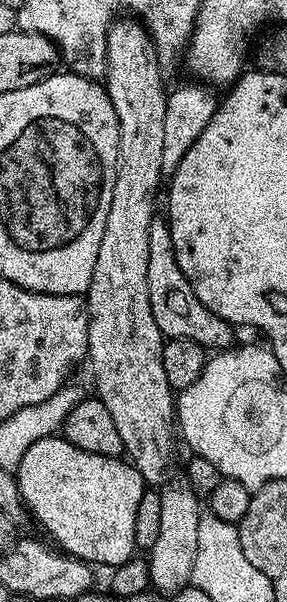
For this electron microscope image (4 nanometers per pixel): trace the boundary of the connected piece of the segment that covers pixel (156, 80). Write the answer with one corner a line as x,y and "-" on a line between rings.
113,19
109,23
108,31
105,34
104,58
106,61
106,87
108,96
112,99
118,120
120,122
120,137
118,138
118,166
116,167
116,177
114,178
114,194
110,198
110,206
104,213
104,229
102,230
102,242
98,242
98,258
94,262
94,274
90,278
90,286
86,293
86,303
88,305
88,347
86,349
86,360
92,363
92,376
96,379
95,395
110,410
110,418
114,418
114,426
118,426
118,434
124,443
124,452
130,457
131,463
136,465
136,469
142,474
142,478
152,486
161,483
160,478
164,474
164,467
168,464
168,434
173,432
174,424
174,392
168,386
166,370
162,362
162,354
166,343
159,326
154,322
154,314
150,306
150,282
146,278
146,270
150,262
150,234
154,217
152,211
156,208
156,191
160,188
160,175
166,171
166,165
163,162
163,142
165,141
166,131
166,112
169,93
164,90
164,80
160,77
160,60
156,57
157,41
151,31
143,23
141,25
136,20
117,20

